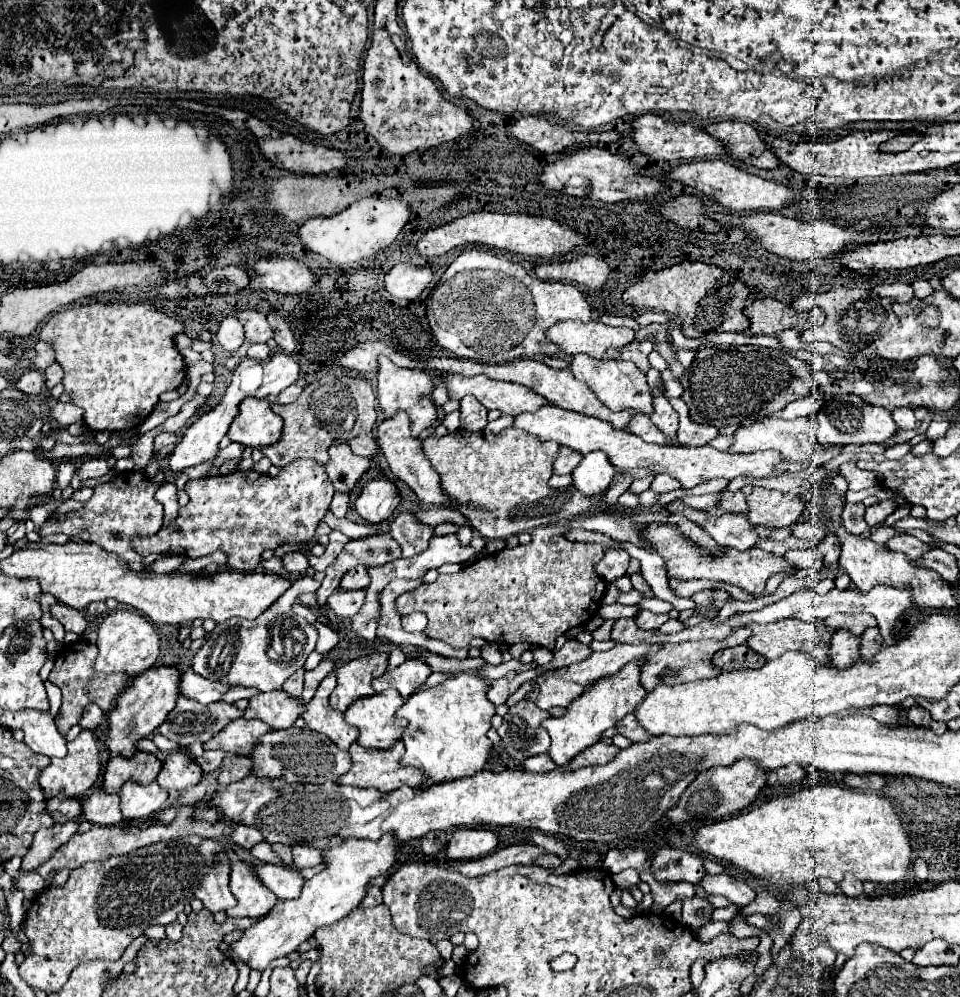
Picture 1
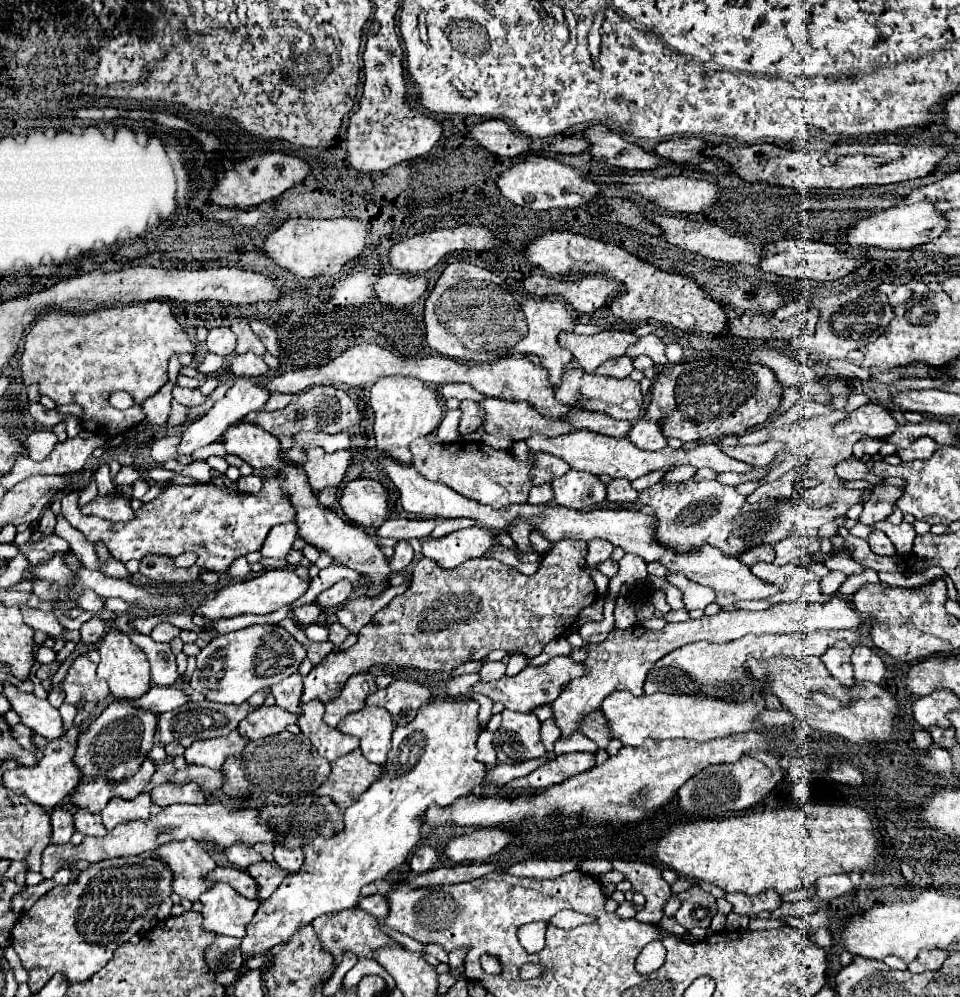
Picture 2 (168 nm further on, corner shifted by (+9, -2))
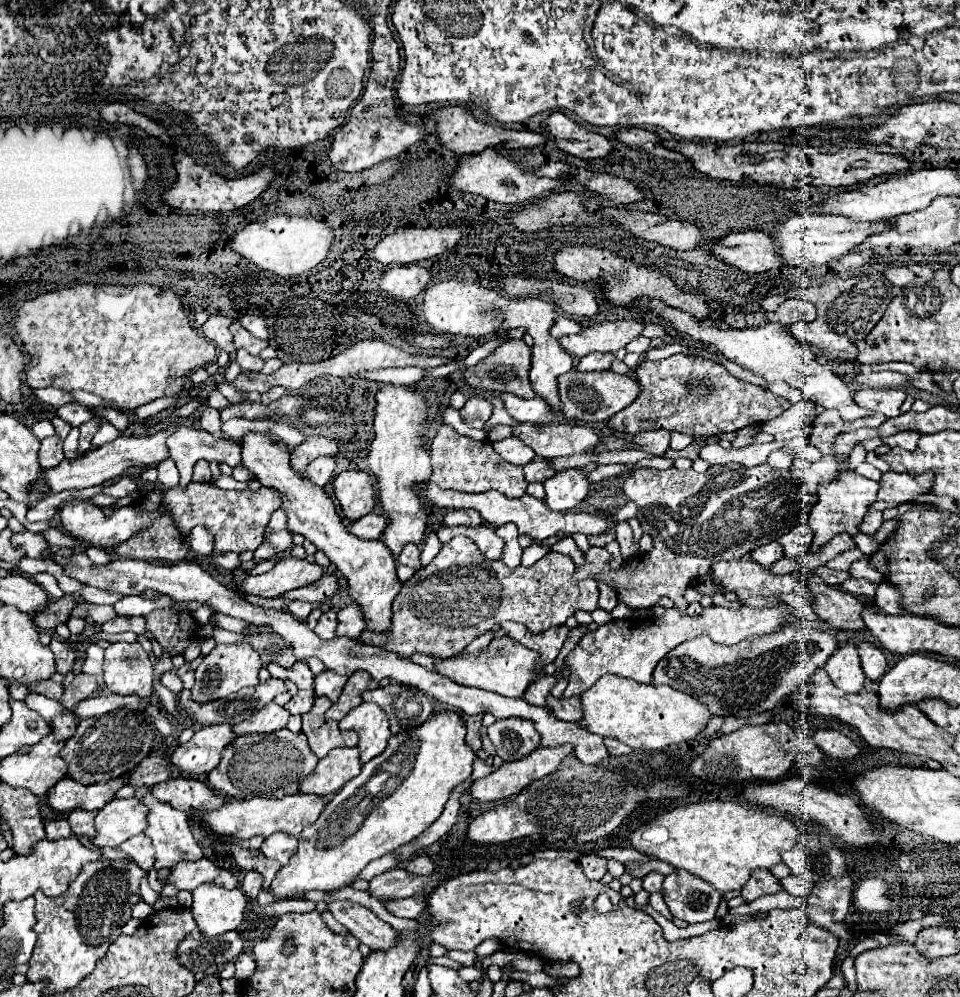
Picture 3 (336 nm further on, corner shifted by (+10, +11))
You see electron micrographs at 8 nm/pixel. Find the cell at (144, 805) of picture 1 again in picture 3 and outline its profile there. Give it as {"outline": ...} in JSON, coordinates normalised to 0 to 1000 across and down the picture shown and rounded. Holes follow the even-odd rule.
{"outline":[[[119,800],[100,816],[100,849],[123,849],[152,830],[154,810],[142,800]]]}

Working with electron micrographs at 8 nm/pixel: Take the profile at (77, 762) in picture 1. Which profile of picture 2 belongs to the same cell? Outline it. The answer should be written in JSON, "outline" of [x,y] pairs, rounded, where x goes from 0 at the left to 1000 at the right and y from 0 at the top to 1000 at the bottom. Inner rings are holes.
{"outline":[[[74,729],[64,741],[49,745],[43,763],[36,769],[20,769],[14,773],[3,775],[3,787],[11,791],[16,797],[26,797],[34,805],[41,805],[47,811],[59,809],[70,797],[78,793],[78,789],[84,785],[84,775],[80,773],[80,767],[76,765],[78,749],[80,749],[80,737],[82,729]]]}

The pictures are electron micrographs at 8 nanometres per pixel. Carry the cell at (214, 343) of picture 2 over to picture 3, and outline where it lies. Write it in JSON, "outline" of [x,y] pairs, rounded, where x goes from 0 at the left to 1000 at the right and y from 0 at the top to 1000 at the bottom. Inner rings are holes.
{"outline":[[[219,317],[208,331],[229,351],[235,351],[238,355],[242,355],[246,349],[244,349],[244,343],[242,343],[242,333],[238,331],[240,325],[242,325],[242,319],[235,319],[235,317]]]}

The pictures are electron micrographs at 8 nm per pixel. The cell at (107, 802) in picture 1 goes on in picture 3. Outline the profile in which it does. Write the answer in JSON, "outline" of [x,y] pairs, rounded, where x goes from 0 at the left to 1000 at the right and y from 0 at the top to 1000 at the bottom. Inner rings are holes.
{"outline":[[[75,812],[71,816],[71,824],[77,837],[90,837],[94,841],[100,839],[100,830],[98,830],[98,818],[100,814],[92,814],[92,812]]]}

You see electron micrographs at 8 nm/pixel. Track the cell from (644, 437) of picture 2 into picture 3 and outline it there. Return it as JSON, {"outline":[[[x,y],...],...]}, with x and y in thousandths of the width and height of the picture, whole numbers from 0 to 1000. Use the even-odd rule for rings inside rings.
{"outline":[[[669,431],[667,435],[660,435],[658,439],[667,451],[673,451],[677,455],[690,455],[698,445],[698,433],[696,431]]]}

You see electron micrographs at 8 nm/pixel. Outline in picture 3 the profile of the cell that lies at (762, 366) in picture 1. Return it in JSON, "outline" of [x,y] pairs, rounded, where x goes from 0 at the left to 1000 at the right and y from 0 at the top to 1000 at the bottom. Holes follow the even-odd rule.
{"outline":[[[702,355],[694,361],[685,361],[685,363],[669,363],[663,369],[663,377],[667,383],[667,397],[665,401],[660,401],[654,409],[646,411],[642,417],[638,417],[633,421],[633,427],[644,433],[654,433],[654,435],[663,435],[667,431],[706,431],[719,437],[746,437],[746,435],[754,435],[754,433],[765,433],[771,431],[775,427],[781,427],[785,423],[798,423],[804,421],[808,417],[813,417],[817,411],[823,409],[823,403],[800,393],[794,387],[775,383],[765,379],[752,365],[740,361],[740,359],[731,359],[731,357],[710,357],[710,355]]]}

